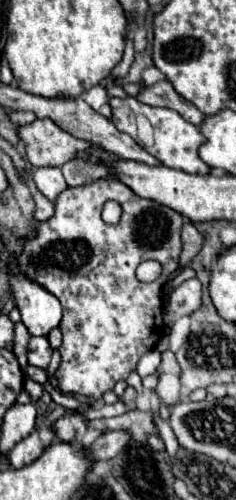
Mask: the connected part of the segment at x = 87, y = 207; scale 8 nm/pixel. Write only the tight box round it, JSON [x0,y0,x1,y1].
[18,180,184,400]

